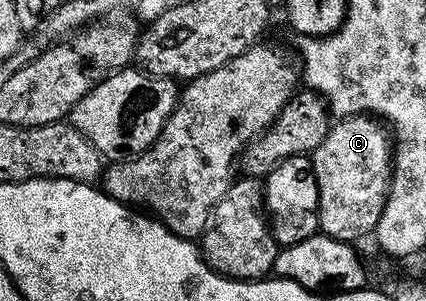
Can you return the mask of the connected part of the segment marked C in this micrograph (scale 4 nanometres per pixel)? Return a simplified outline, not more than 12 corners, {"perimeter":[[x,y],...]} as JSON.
{"perimeter":[[333,121],[310,152],[318,226],[355,243],[392,183],[383,121]]}

